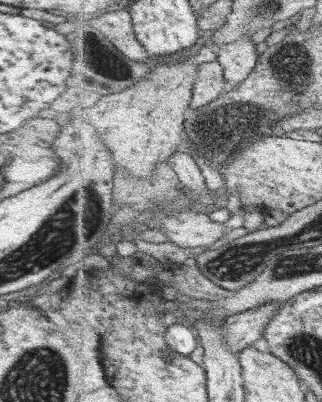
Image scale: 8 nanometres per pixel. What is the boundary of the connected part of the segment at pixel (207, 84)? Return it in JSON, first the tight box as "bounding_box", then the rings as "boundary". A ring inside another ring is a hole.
{"bounding_box":[191,60,228,110],"boundary":[[[218,60],[204,63],[199,68],[199,75],[195,82],[191,110],[202,108],[202,106],[216,101],[216,98],[220,97],[228,87],[225,80],[225,68]]]}

